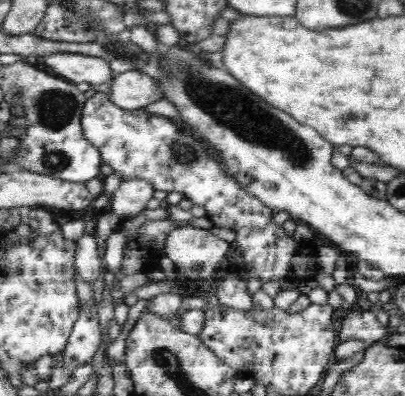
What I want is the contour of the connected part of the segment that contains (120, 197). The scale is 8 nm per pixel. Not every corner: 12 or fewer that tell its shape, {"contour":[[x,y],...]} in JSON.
{"contour":[[148,181],[120,183],[112,211],[121,221],[147,209],[156,189]]}

